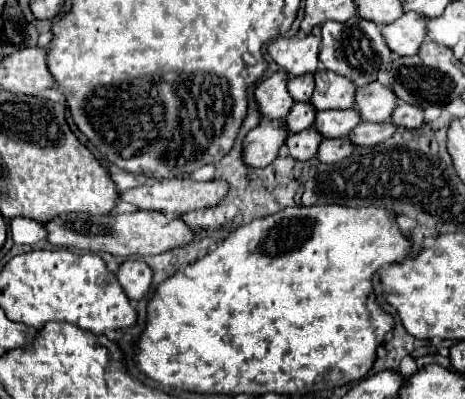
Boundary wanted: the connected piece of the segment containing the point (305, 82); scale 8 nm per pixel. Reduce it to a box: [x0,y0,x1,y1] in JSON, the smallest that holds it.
[287,73,315,103]

